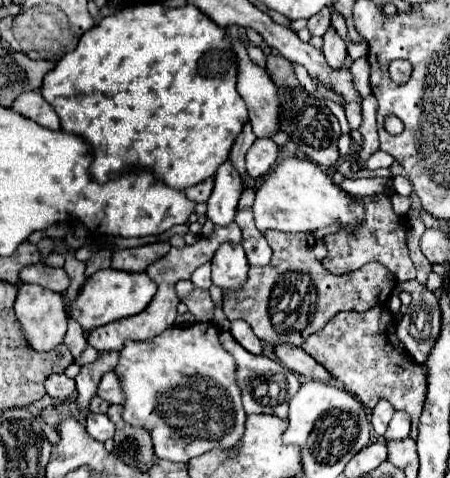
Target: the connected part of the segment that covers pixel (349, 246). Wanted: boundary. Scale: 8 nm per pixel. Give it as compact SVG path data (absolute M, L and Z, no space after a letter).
M375 194L375 196L355 196L359 204L365 208L365 220L363 228L359 232L343 232L343 228L335 234L325 236L325 246L329 250L327 258L323 260L323 266L333 272L333 274L345 274L351 270L361 268L367 262L381 262L387 266L399 282L415 278L415 266L409 258L407 250L407 230L409 230L409 220L405 216L397 216L393 206L391 206L391 196L389 194Z

